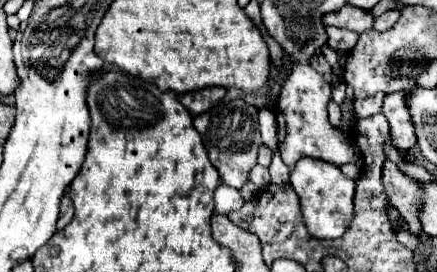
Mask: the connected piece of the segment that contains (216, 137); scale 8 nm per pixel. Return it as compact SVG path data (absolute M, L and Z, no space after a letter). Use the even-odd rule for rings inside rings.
M243 99L233 101L219 101L213 105L207 113L201 113L193 119L195 129L203 137L203 145L211 157L211 163L221 175L221 181L229 187L241 189L249 181L249 171L257 165L257 151L263 145L259 135L259 123L257 123L259 109L249 105Z

